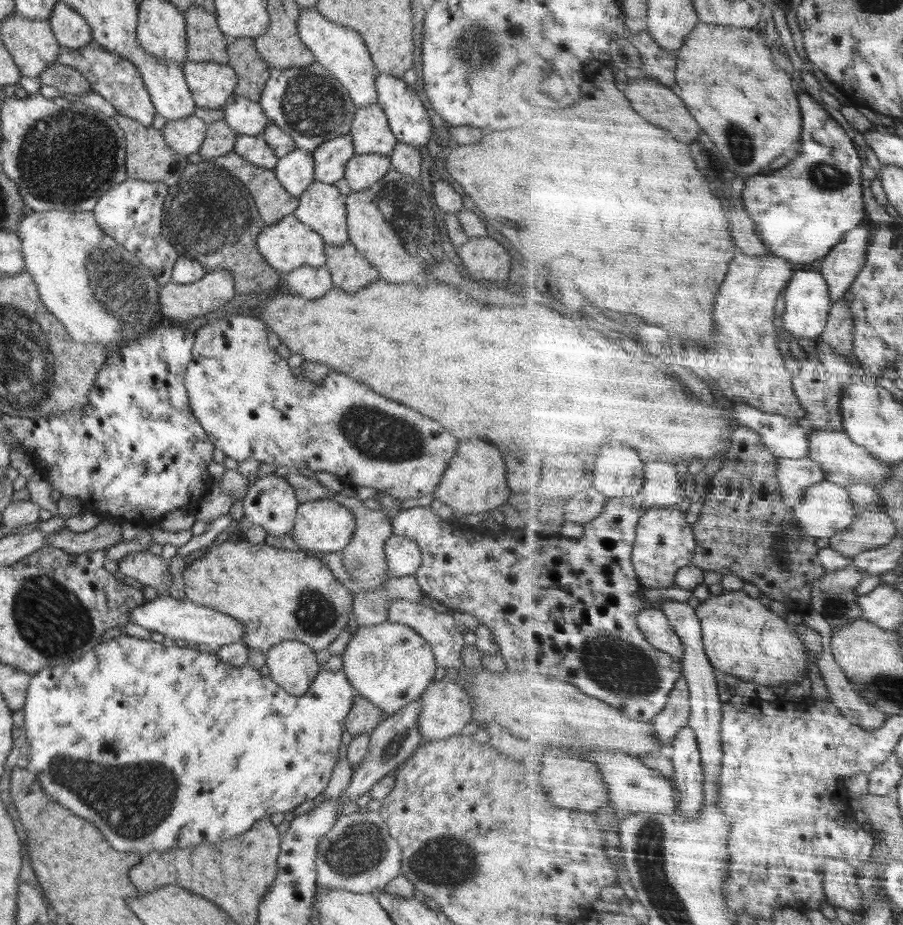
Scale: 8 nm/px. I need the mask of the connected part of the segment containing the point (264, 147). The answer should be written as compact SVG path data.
M238 134L234 146L234 152L256 166L274 169L276 164L278 164L278 156L273 154L272 148L269 148L268 143L266 143L262 136Z

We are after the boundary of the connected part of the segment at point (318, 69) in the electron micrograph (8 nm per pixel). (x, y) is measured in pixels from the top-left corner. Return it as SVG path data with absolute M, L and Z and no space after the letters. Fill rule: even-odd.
M315 60L312 64L304 67L287 69L271 67L269 71L270 76L258 101L271 124L288 132L299 150L312 154L324 141L349 134L354 114L359 105L352 101L346 87L333 74L330 74L329 70Z

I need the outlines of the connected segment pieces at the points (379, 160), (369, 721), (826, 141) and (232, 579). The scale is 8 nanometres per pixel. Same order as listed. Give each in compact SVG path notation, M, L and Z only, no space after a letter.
M376 153L354 155L346 163L344 178L352 191L360 192L376 184L392 168L390 158Z
M357 694L354 696L348 716L345 717L345 728L353 736L370 735L384 717L382 709Z
M809 89L801 91L799 99L804 115L803 140L800 149L793 154L792 164L786 165L778 172L768 172L768 176L756 176L748 182L744 192L744 200L756 225L766 240L766 244L775 255L786 257L794 263L816 262L824 260L832 249L843 242L844 236L851 230L860 227L866 220L866 202L864 202L864 162L862 152L844 126L832 117L832 114L822 105L817 94Z
M243 537L235 542L228 539L222 544L212 544L206 552L183 570L185 596L193 603L238 619L245 627L244 644L249 650L267 654L275 644L297 640L317 652L328 648L350 622L354 594L332 575L322 559L308 556L304 550L282 549L269 540L251 544Z

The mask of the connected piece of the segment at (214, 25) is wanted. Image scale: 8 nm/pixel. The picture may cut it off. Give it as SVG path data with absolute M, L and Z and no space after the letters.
M193 5L185 14L186 60L227 64L229 38L218 28L217 17L201 5Z

